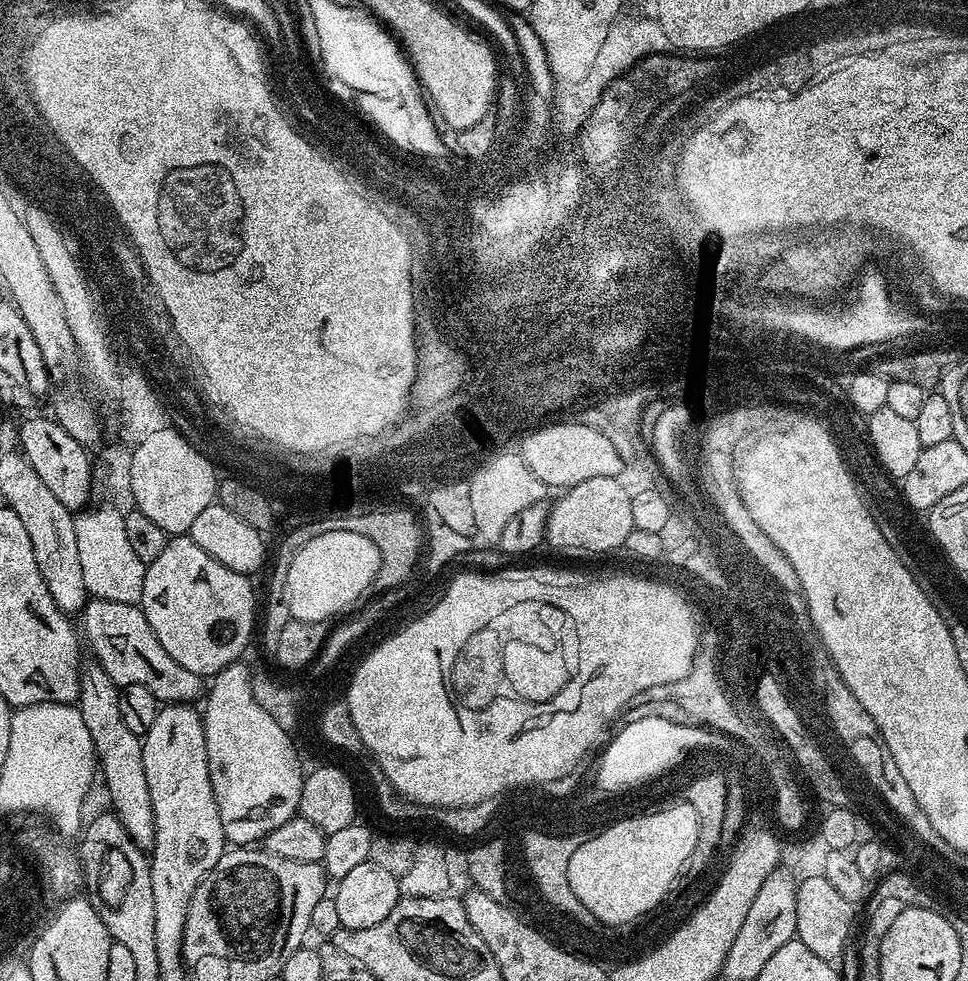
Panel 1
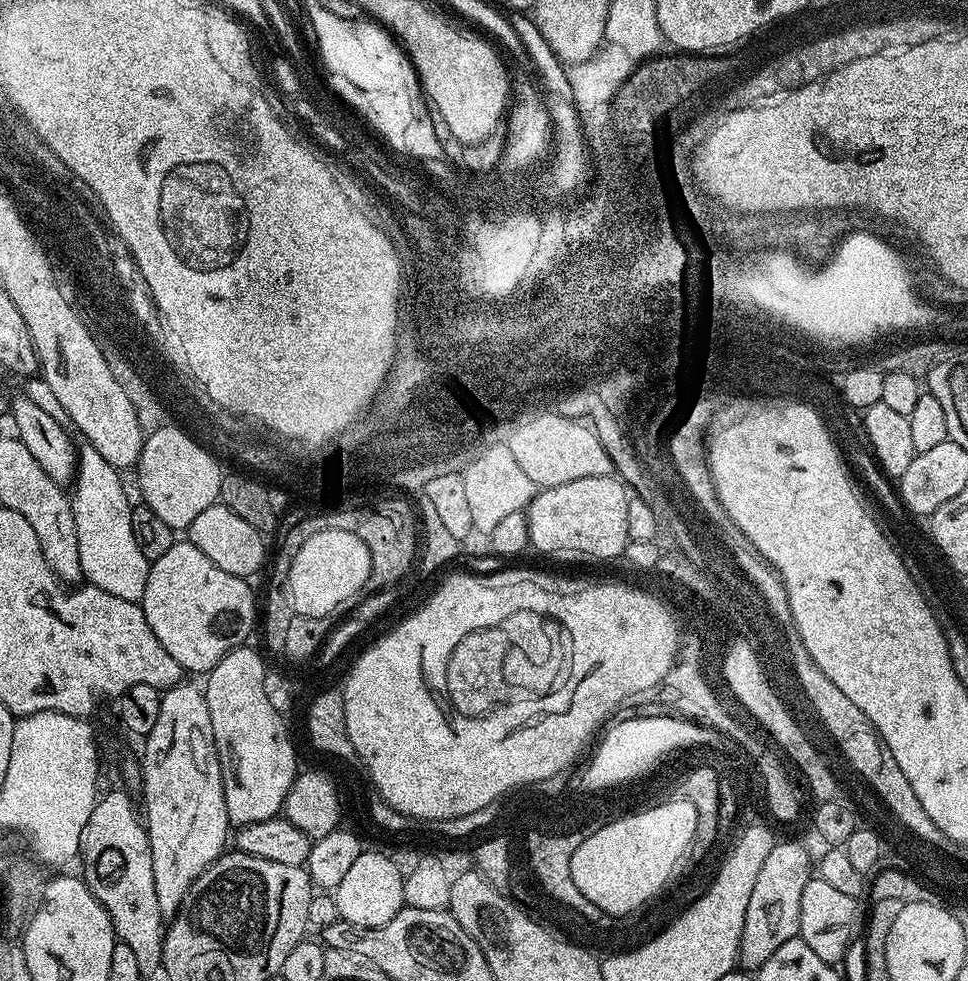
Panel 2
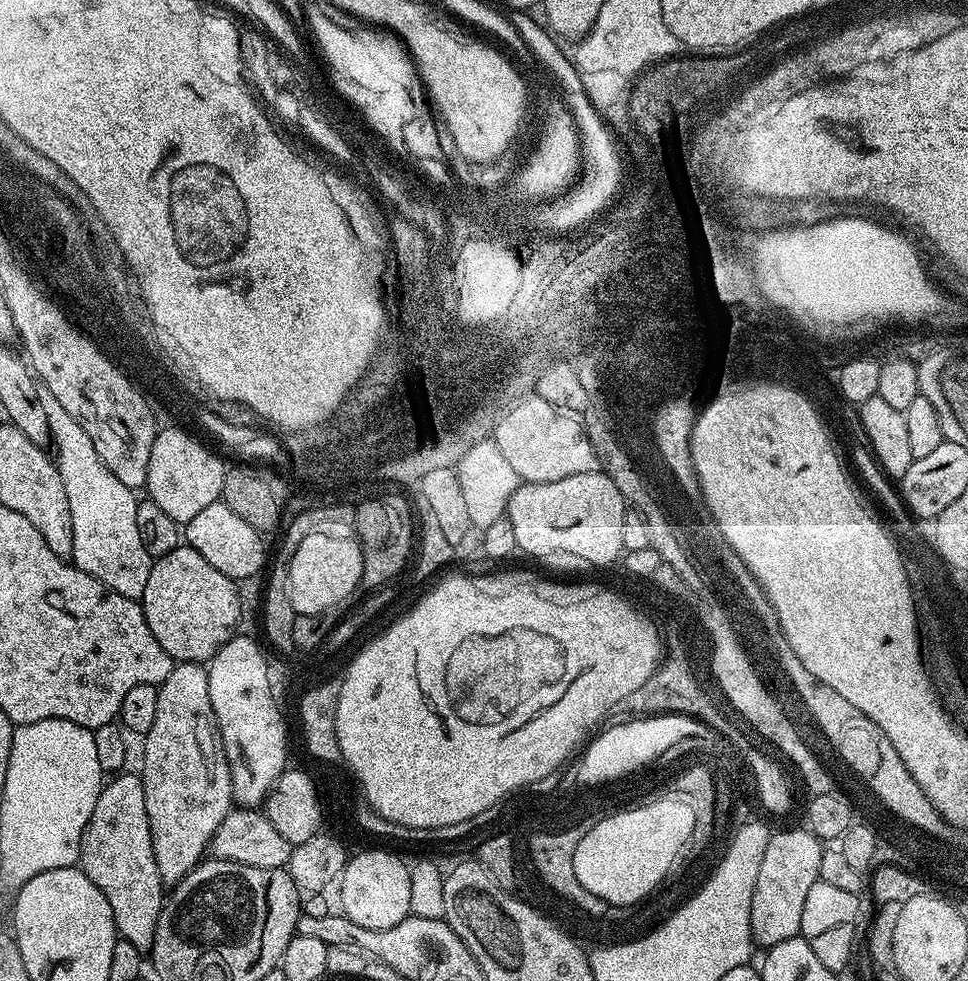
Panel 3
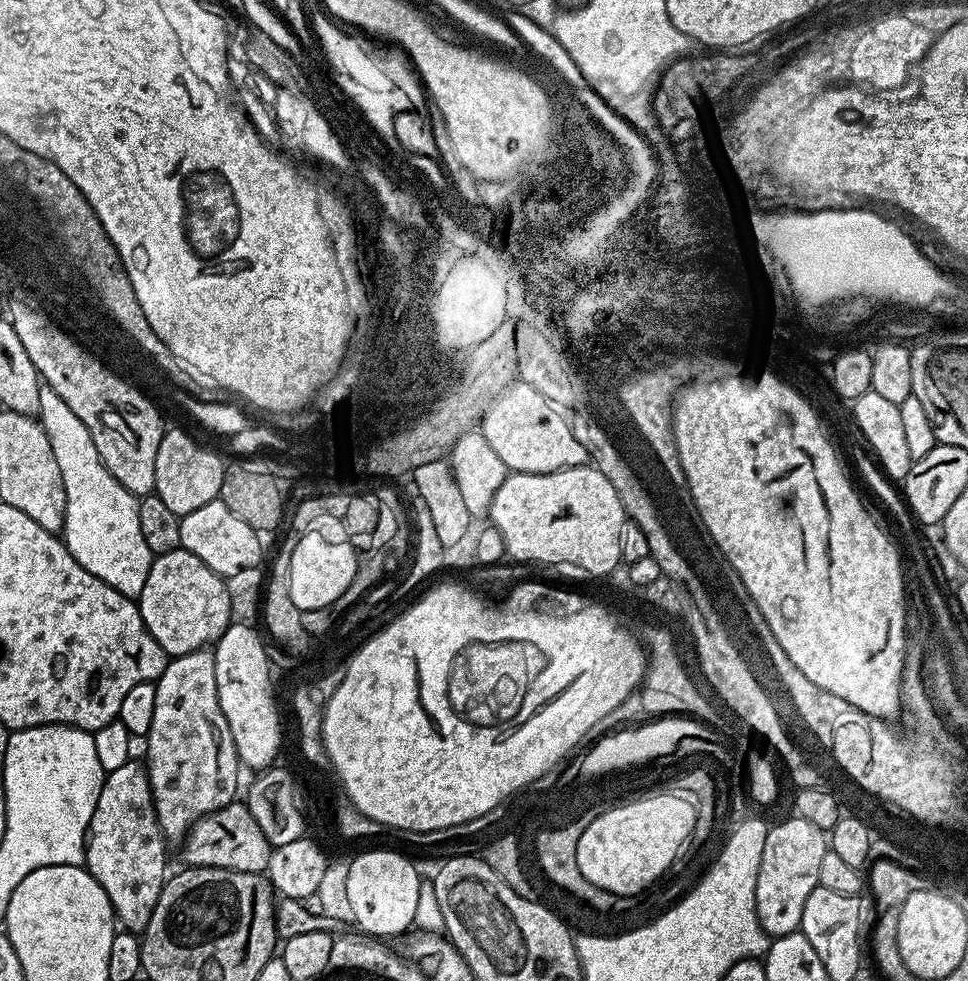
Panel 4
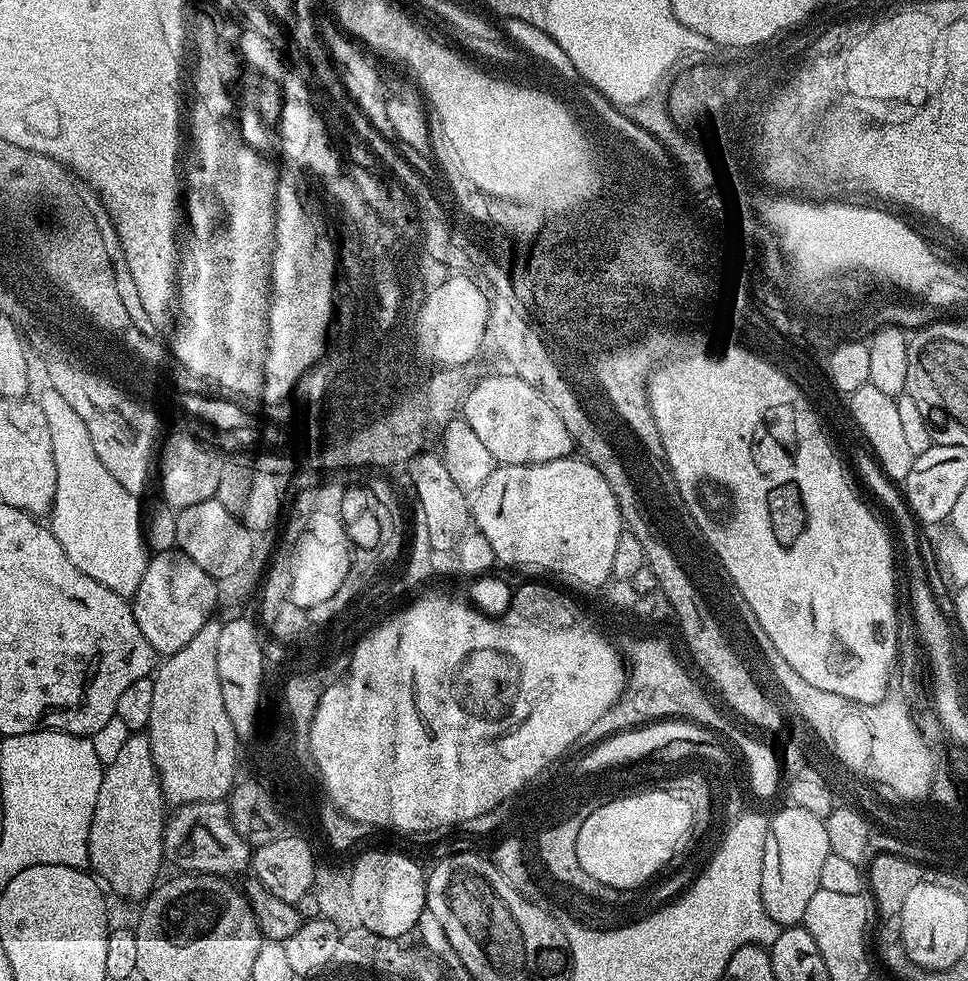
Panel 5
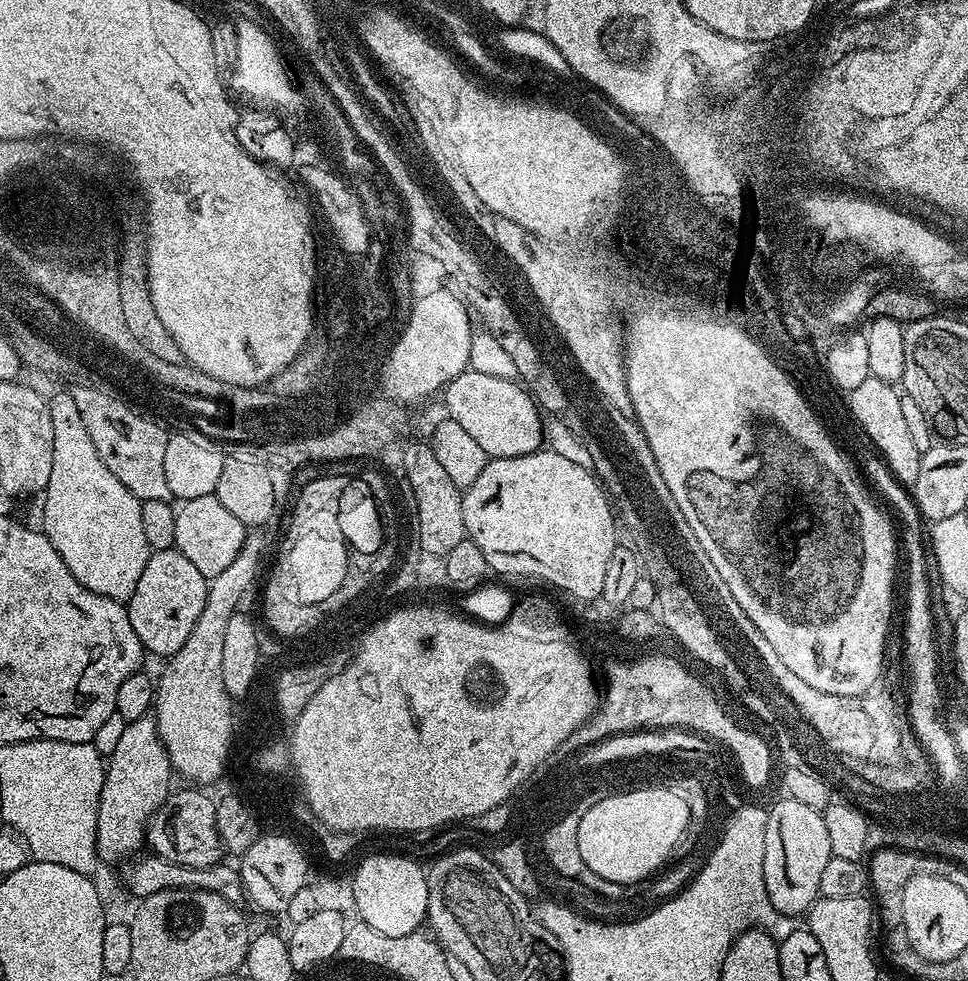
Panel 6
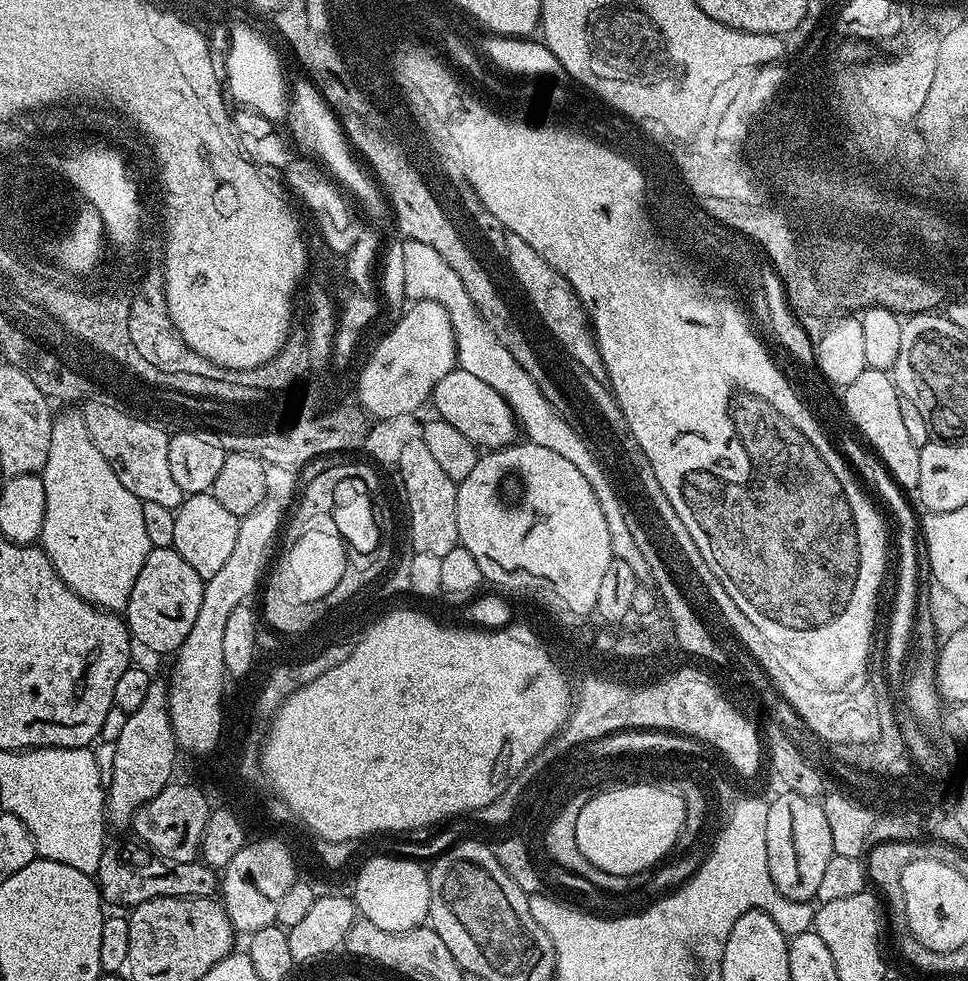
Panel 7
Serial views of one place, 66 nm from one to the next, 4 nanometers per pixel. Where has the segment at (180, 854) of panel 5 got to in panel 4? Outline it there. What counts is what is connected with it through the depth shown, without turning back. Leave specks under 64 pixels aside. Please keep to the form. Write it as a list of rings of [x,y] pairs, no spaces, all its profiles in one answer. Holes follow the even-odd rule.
[[[244,802],[230,803],[204,816],[194,825],[184,846],[183,863],[194,868],[221,868],[260,874],[268,867],[270,845],[262,834],[262,826],[254,822],[254,814],[250,814]]]

